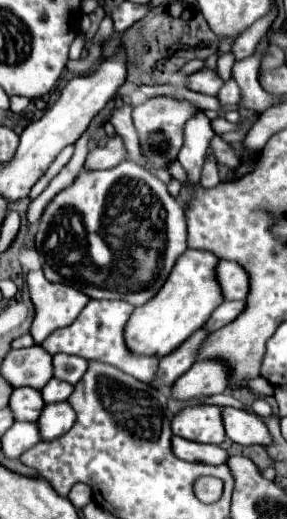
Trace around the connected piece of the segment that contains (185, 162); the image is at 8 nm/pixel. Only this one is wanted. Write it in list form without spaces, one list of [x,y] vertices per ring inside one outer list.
[[[197,111],[183,129],[183,147],[179,151],[179,163],[189,175],[191,183],[199,181],[199,169],[203,167],[203,157],[209,149],[209,141],[213,139],[213,129],[203,111]]]

